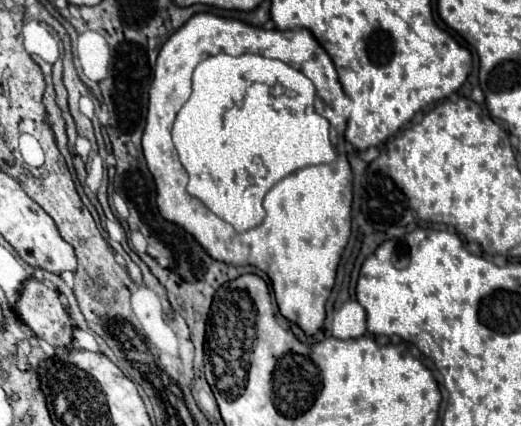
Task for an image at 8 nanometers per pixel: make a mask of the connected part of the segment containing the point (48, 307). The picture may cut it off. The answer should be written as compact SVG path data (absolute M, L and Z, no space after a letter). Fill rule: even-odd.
M37 279L25 281L17 299L21 319L53 347L69 347L73 341L73 323L59 301L57 291Z

